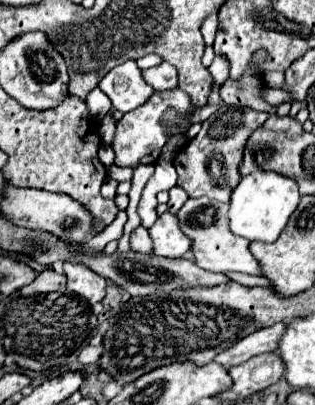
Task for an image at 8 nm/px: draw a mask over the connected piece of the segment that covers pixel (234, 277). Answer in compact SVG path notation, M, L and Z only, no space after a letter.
M227 272L226 275L230 280L235 281L243 286L254 287L270 287L270 281L263 276L255 276L238 272Z

